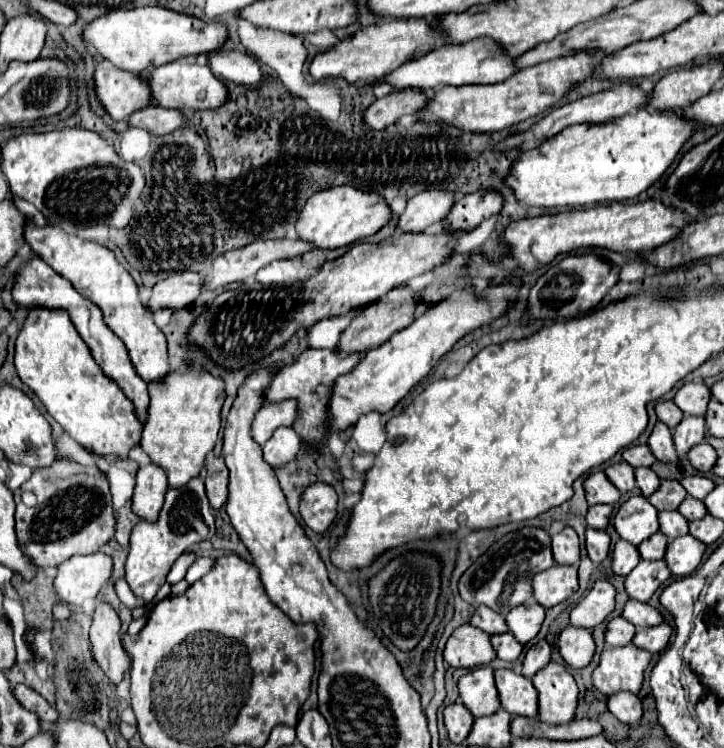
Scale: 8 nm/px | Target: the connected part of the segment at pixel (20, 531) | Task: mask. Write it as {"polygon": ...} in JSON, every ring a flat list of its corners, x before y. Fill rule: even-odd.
{"polygon":[[60,459,52,467,36,469,32,473,32,477,14,491,14,501,16,501,18,545,20,545,22,553,32,559,34,567,54,567,54,565,60,565,62,561,70,559,72,555,94,553,114,535,114,509,112,509,112,501,110,501,108,481,106,481,106,475,98,467,86,467,80,463,68,463,68,461],[24,493,36,495,34,507,24,503]]}

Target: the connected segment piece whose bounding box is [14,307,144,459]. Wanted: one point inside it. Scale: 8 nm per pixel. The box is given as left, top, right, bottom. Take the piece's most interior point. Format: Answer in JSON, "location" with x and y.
{"location":[51,358]}

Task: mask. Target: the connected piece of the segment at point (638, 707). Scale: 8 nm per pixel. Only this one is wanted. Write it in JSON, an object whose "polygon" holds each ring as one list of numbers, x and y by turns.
{"polygon":[[616,693,608,697,608,711,626,725,638,725,642,719,642,699,636,693]]}

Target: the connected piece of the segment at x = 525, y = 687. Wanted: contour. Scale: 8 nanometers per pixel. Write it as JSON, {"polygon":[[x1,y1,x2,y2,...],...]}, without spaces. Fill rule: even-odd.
{"polygon":[[496,669,494,677,502,709,506,709,510,715,538,715,538,691,532,679,518,675,512,669]]}

